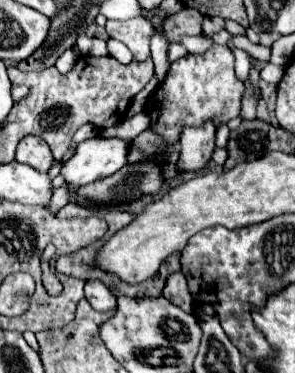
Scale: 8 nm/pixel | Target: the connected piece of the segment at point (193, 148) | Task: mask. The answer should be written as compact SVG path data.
M207 122L203 128L185 128L181 134L181 154L177 162L177 172L197 172L213 156L215 148L215 126Z

